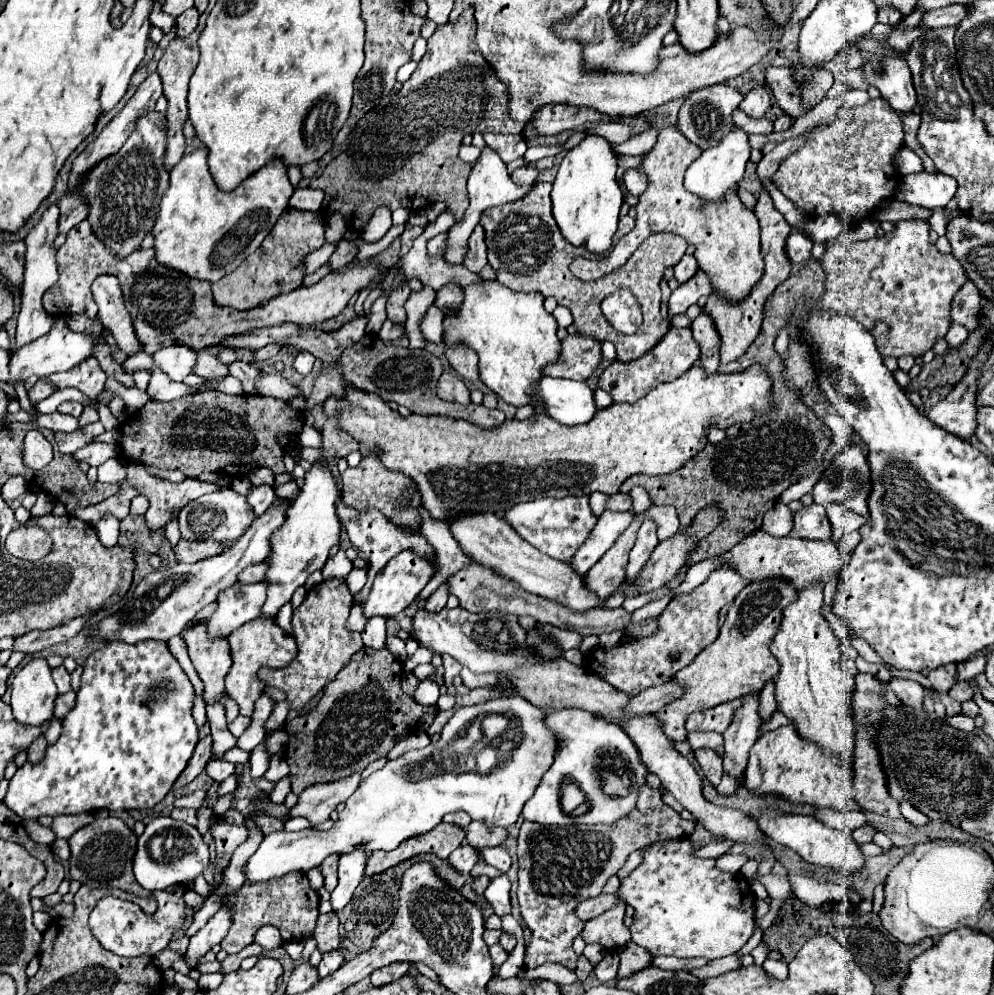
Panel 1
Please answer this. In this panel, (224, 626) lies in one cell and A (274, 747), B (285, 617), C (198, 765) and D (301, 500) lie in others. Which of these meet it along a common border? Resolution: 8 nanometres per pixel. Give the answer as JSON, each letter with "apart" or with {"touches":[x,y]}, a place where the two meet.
{"A":"apart","B":"apart","C":"apart","D":{"touches":[264,598]}}

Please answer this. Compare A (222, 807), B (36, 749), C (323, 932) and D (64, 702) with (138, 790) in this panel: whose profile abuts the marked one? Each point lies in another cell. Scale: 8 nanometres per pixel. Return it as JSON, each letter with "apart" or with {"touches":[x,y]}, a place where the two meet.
{"A":"apart","B":{"touches":[41,760]},"C":"apart","D":{"touches":[70,709]}}

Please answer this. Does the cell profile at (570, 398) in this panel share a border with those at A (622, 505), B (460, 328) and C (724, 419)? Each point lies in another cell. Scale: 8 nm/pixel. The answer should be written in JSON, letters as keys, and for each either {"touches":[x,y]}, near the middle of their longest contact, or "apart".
{"A":"apart","B":{"touches":[538,393]},"C":{"touches":[566,423]}}

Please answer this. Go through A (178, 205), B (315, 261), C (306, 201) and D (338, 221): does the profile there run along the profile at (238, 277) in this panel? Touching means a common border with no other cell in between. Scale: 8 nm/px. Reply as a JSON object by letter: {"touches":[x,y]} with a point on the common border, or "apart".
{"A":{"touches":[255,250]},"B":{"touches":[308,255]},"C":{"touches":[304,210]},"D":{"touches":[324,230]}}

